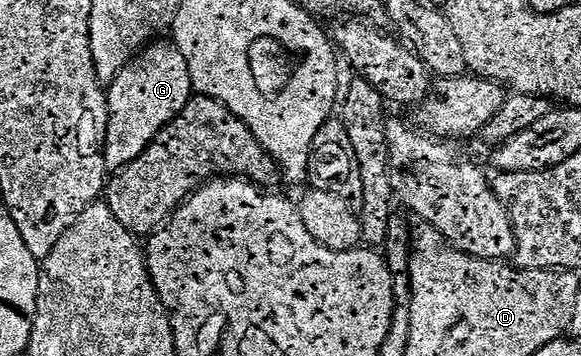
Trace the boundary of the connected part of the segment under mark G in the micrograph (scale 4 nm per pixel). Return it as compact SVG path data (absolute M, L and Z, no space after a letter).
M155 41L135 54L134 59L116 76L116 80L109 83L106 95L106 106L110 109L108 124L106 125L107 171L117 172L124 169L128 164L132 164L132 160L140 157L150 147L154 137L190 103L194 85L188 72L188 60L184 60L184 56L178 51L177 46L169 41L166 41L167 43L162 41Z

